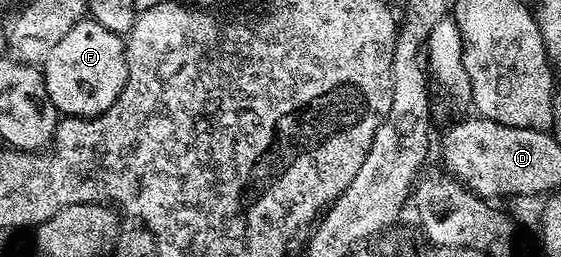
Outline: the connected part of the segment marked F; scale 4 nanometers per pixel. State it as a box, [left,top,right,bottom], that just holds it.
[43,18,128,116]

